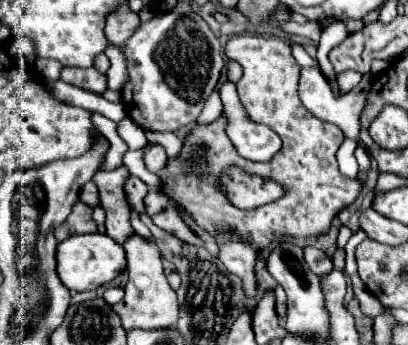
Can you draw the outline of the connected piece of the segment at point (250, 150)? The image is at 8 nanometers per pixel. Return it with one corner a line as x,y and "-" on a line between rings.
226,81
220,85
220,97
224,111
228,115
228,137
236,145
238,153
246,159
270,159
282,145
280,137
266,129
266,125
256,125
248,121
242,105
236,101
236,85

